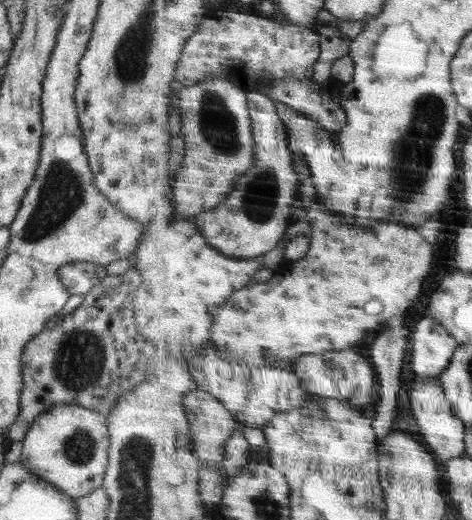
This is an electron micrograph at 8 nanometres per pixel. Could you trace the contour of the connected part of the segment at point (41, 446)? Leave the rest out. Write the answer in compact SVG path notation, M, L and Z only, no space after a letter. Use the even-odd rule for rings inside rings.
M57 404L39 417L26 432L20 463L27 472L47 480L74 500L102 487L108 465L109 426L104 413L78 404Z

